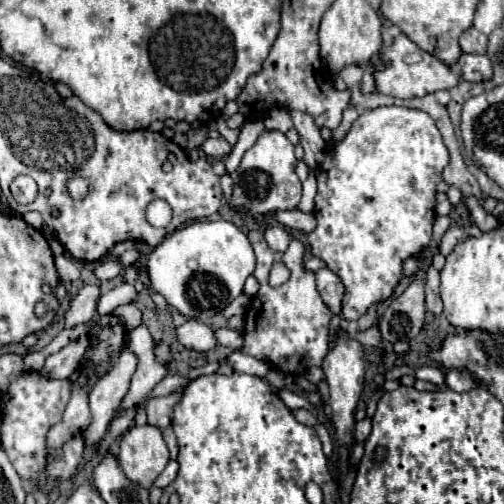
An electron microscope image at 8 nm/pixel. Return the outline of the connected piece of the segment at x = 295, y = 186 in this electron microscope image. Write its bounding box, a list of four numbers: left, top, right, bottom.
[230,131,302,217]

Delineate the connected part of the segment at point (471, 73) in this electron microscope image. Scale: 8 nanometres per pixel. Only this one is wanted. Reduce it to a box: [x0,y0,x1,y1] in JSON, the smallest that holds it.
[460,53,494,83]

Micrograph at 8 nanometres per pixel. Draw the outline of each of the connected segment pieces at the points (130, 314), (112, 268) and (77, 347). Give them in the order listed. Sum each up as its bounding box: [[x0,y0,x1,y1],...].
[[114,305,142,331],[94,259,122,281],[42,337,90,379]]

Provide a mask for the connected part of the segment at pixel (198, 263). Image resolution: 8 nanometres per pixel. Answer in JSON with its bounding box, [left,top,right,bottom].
[148,219,256,323]

